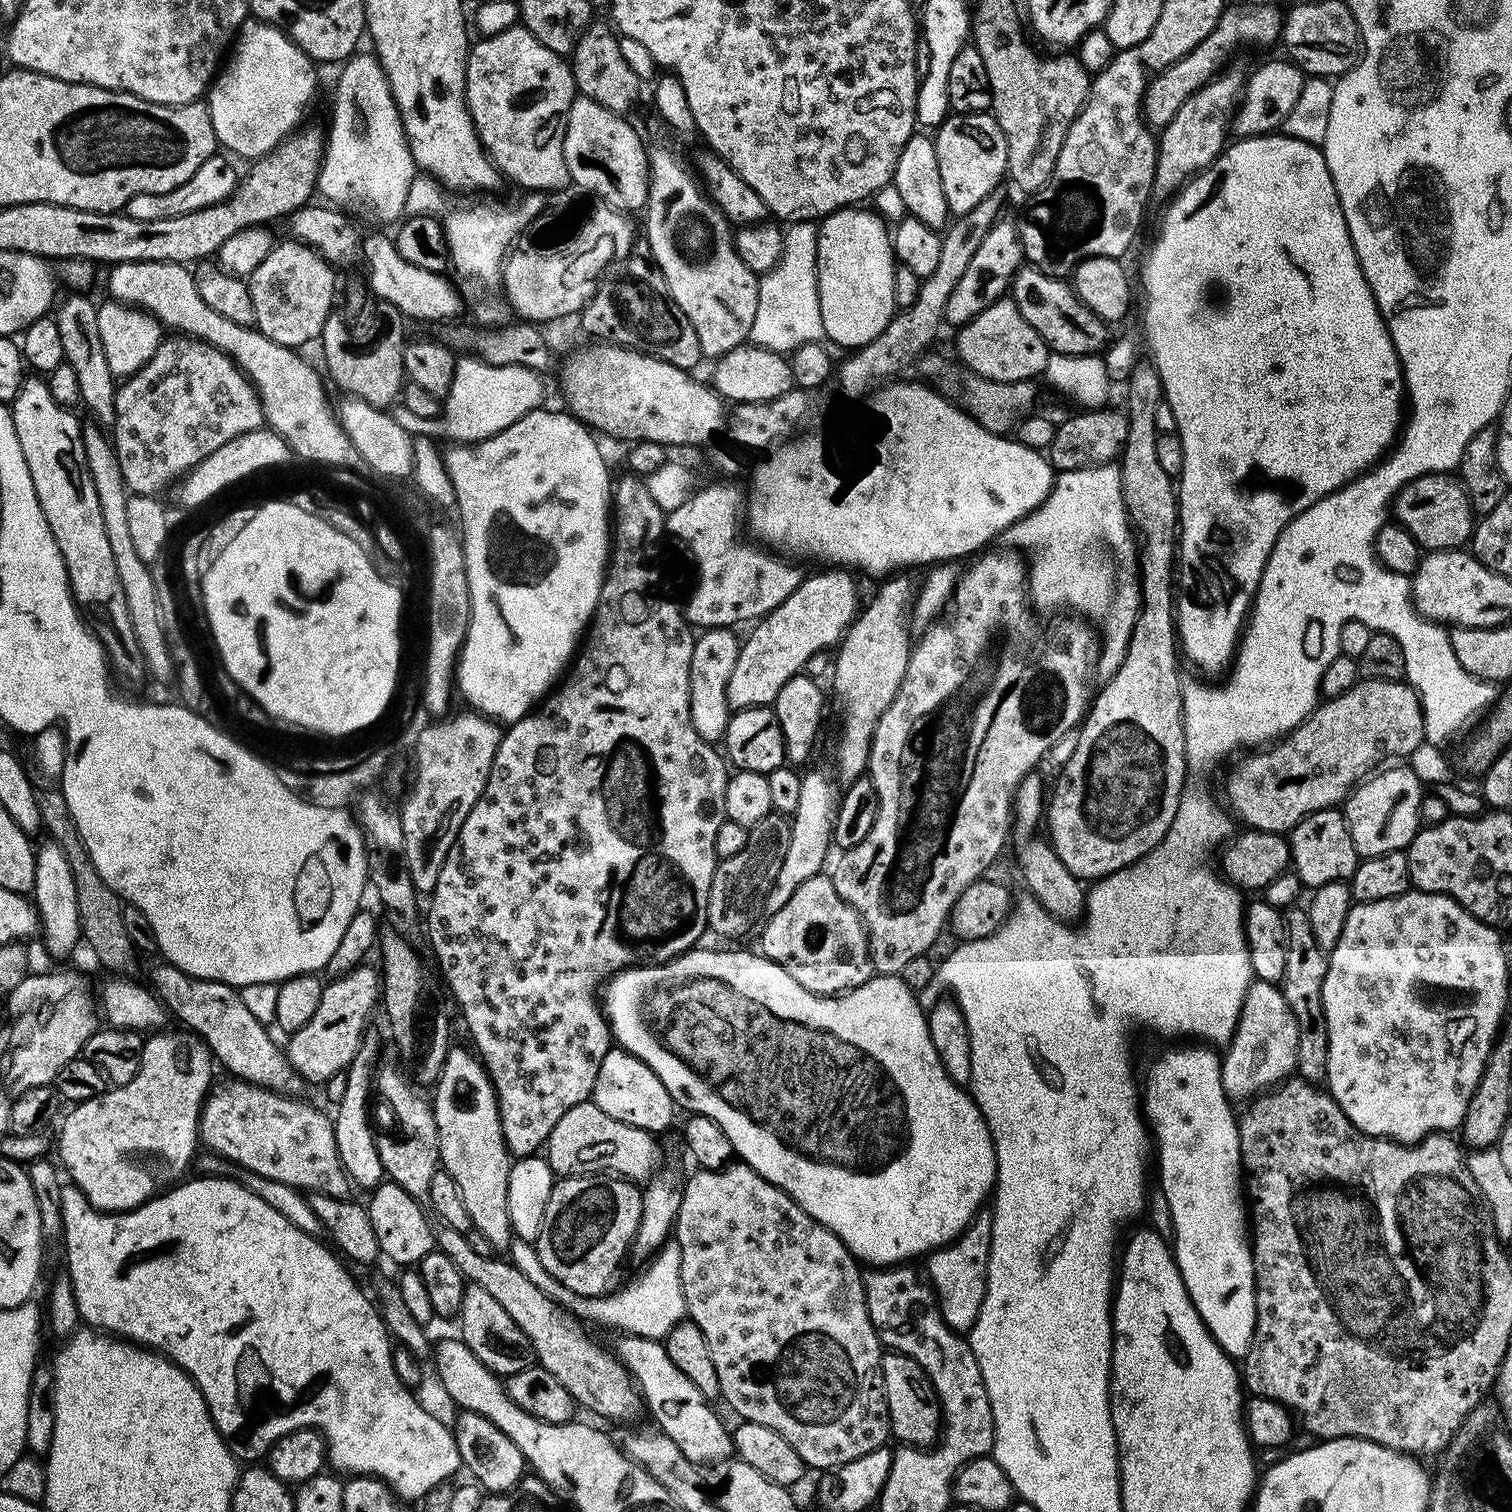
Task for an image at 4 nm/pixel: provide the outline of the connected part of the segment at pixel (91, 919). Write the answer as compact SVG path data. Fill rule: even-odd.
M40 772L33 775L33 784L35 786L35 801L40 809L41 825L46 832L48 830L49 839L57 841L62 846L62 852L66 855L71 872L74 874L75 889L78 893L81 935L85 945L88 944L97 960L106 969L112 971L109 973L128 978L135 977L139 957L136 948L130 942L129 935L126 934L122 902L94 870L89 852L81 840L81 835L78 834L69 807L66 806L64 792L61 791L57 783Z

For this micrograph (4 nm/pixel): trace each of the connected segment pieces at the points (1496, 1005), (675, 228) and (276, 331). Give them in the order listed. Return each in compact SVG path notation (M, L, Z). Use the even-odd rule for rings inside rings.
M1410 890L1398 898L1382 898L1382 902L1366 902L1365 904L1353 903L1350 914L1346 914L1346 926L1342 926L1342 938L1330 949L1328 956L1328 969L1326 970L1326 982L1322 982L1322 1002L1326 1010L1326 1026L1330 1034L1330 1058L1328 1059L1327 1091L1332 1093L1338 1106L1350 1118L1352 1125L1362 1130L1367 1136L1380 1136L1384 1140L1396 1140L1400 1144L1419 1144L1426 1136L1433 1134L1448 1134L1459 1129L1460 1123L1466 1118L1466 1106L1470 1106L1470 1098L1474 1098L1474 1090L1482 1078L1482 1070L1486 1066L1486 1058L1492 1049L1492 1043L1496 1041L1496 1035L1506 1019L1504 1011L1508 1008L1508 956L1504 953L1504 944L1500 941L1501 933L1491 928L1489 924L1483 924L1476 916L1471 916L1465 908L1456 900L1443 896L1441 892L1418 892Z
M653 147L648 154L648 169L648 203L642 215L645 216L644 232L648 235L651 259L663 274L674 302L682 306L682 314L686 314L694 330L698 330L701 353L705 357L723 358L752 335L754 314L758 314L760 281L757 273L742 262L736 249L733 225L702 187L697 173L688 169L687 162L674 149Z
M287 238L273 243L270 254L258 262L258 270L247 277L246 283L250 290L250 302L254 302L255 327L266 338L278 342L282 346L293 350L303 349L303 344L311 340L319 341L324 335L324 327L328 317L333 315L332 303L336 300L336 272L337 269L329 264L315 248L302 244L295 238Z

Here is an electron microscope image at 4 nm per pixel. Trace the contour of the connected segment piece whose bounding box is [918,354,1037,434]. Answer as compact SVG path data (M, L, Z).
M925 354L918 361L918 369L929 381L941 380L944 384L960 384L964 380L964 401L963 407L973 420L978 421L986 430L997 434L1004 434L1009 431L1029 411L1028 408L1036 400L1036 384L1030 380L1022 382L994 382L976 372L961 371L952 364L947 364L940 356Z

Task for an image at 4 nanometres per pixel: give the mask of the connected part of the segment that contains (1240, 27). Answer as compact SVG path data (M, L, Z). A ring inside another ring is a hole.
M1236 4L1225 7L1218 18L1218 26L1190 50L1178 62L1169 68L1163 68L1148 81L1148 89L1144 92L1144 107L1142 115L1153 129L1162 130L1178 114L1178 106L1190 98L1204 84L1209 84L1212 77L1225 67L1224 64L1231 58L1232 52L1239 48L1248 48L1253 44L1256 48L1268 48L1272 43L1281 39L1284 30L1284 12L1276 9L1272 4Z

